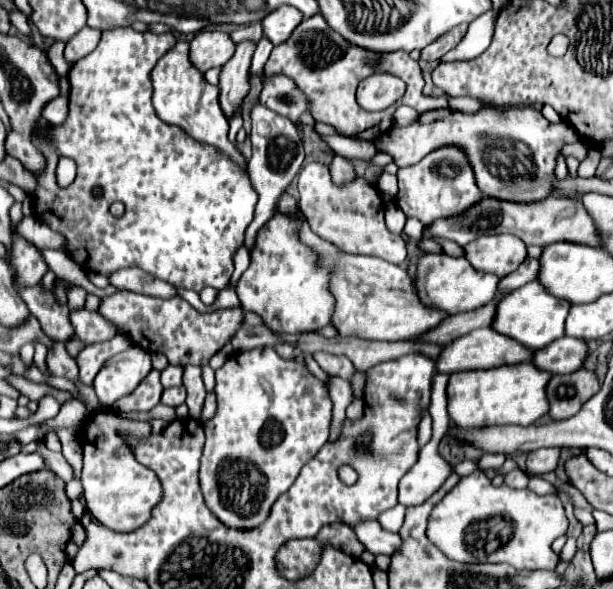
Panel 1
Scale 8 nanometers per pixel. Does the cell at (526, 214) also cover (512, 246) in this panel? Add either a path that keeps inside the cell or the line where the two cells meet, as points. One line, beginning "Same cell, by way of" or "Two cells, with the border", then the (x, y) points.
Two cells, with the border (463, 246), (466, 246), (478, 237), (495, 234), (518, 236), (527, 246)

